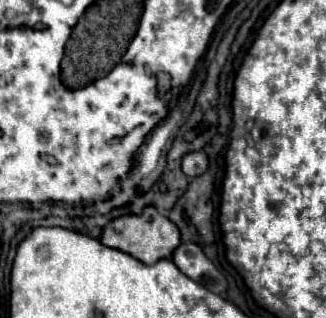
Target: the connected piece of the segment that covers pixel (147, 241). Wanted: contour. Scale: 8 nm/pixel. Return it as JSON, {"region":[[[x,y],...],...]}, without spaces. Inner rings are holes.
{"region":[[[146,209],[140,215],[124,215],[124,217],[112,219],[102,229],[100,243],[106,247],[112,247],[112,249],[130,253],[132,257],[136,257],[138,261],[142,261],[146,265],[154,265],[160,259],[172,257],[176,245],[180,245],[180,233],[178,233],[178,227],[170,219],[166,219],[158,213],[148,213],[148,209]]]}

